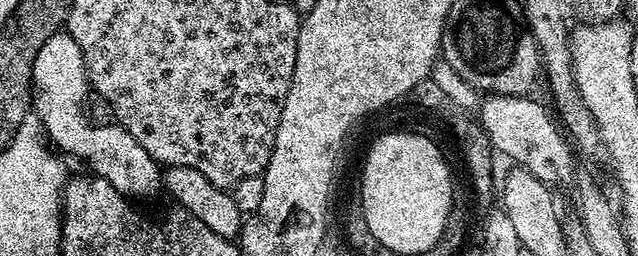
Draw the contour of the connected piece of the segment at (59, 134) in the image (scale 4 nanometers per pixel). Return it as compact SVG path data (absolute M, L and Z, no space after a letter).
M61 32L50 36L42 48L38 48L38 56L34 56L34 68L32 69L32 85L34 87L34 114L40 118L40 122L47 135L47 141L53 147L65 150L68 154L73 154L76 158L81 158L85 162L87 169L99 178L106 179L114 188L129 199L144 198L147 194L152 194L162 186L162 170L152 157L126 132L119 124L97 124L88 117L86 113L86 103L90 98L90 87L88 85L88 73L82 60L82 52L78 44L68 33Z

